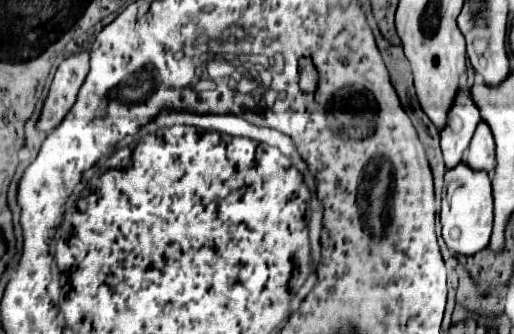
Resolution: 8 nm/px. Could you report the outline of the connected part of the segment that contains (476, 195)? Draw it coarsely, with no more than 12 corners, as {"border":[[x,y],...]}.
{"border":[[465,162],[441,208],[443,240],[471,256],[489,244],[491,180]]}

